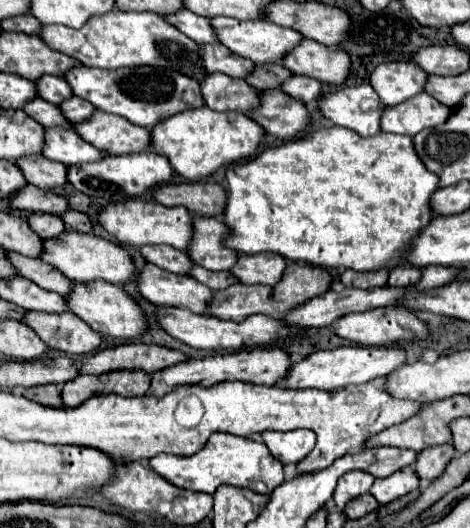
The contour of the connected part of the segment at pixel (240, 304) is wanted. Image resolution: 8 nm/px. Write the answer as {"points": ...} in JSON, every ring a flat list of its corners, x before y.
{"points":[[290,262,288,268,284,270,282,278,278,284,274,286,246,286,246,284,232,284,228,290,218,290,212,296,212,302,208,304,206,314,208,316,216,316,216,318,228,318,228,320,244,320,250,314,264,314,264,316,272,316,272,318,280,318,282,314,294,310,296,306,300,306,300,302,306,302,314,296,324,294,326,290,330,290,330,274,324,268,318,266,308,266,308,264,298,264,298,262]]}

